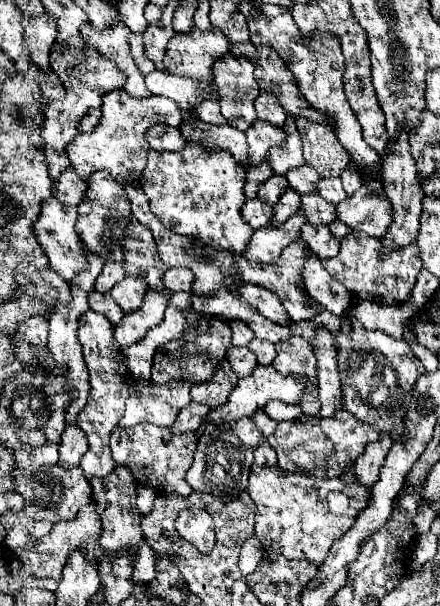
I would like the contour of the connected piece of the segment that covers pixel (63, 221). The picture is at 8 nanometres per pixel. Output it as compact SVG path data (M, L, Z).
M49 197L43 201L41 205L41 213L37 223L33 225L35 235L39 245L43 247L45 255L49 257L49 265L51 269L55 269L63 279L73 279L73 275L85 271L87 267L87 259L85 259L85 251L81 251L81 243L79 243L79 235L75 233L75 221L77 221L77 209L59 203L55 197Z

